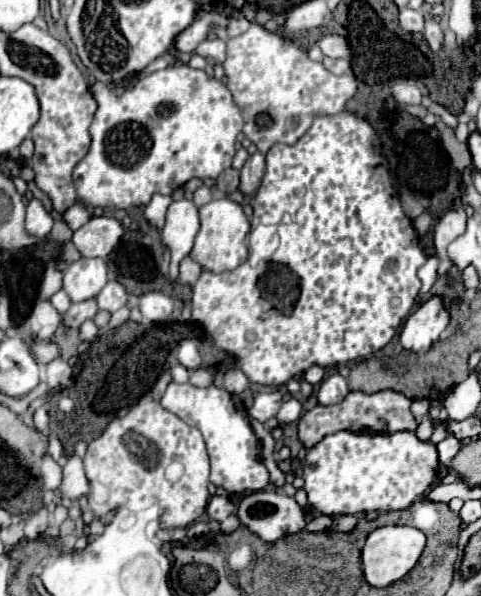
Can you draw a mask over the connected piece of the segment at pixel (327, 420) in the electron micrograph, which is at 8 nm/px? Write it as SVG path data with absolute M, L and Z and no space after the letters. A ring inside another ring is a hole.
M384 390L376 394L366 394L366 392L350 392L340 404L334 406L322 406L318 404L316 408L308 410L298 424L298 436L306 448L312 448L316 442L320 442L324 436L340 432L340 430L360 430L368 428L370 432L398 432L398 430L416 430L418 422L414 420L410 412L412 400L408 400L404 394Z

